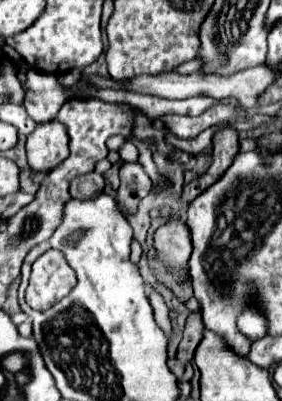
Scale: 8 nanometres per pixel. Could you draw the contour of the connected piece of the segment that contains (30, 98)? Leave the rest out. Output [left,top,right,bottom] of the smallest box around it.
[24,69,66,123]

